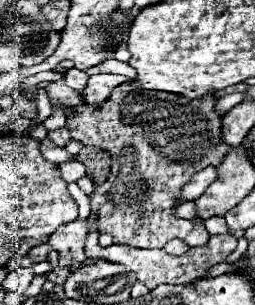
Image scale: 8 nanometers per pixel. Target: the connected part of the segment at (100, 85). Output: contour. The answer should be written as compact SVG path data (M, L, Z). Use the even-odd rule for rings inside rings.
M95 74L95 76L89 76L89 82L87 82L85 90L83 90L83 98L91 106L99 106L105 98L109 98L113 88L123 84L125 80L127 78L119 76L119 74Z

